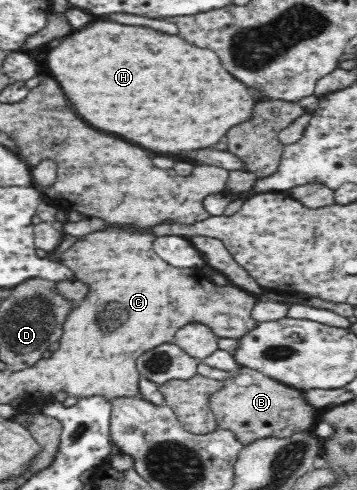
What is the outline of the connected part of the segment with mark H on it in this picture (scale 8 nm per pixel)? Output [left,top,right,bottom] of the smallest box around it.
[46,21,259,153]

